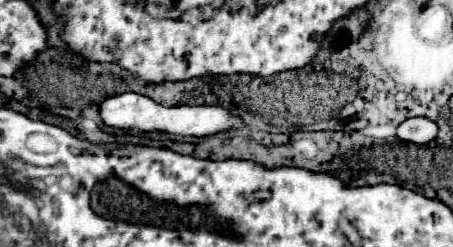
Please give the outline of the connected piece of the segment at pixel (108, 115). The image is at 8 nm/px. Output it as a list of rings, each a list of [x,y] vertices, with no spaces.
[[[123,93],[123,95],[115,95],[115,97],[105,99],[101,103],[101,117],[103,117],[105,125],[119,127],[119,129],[137,127],[139,131],[165,131],[165,133],[193,135],[193,137],[207,137],[207,135],[213,135],[213,133],[219,133],[219,131],[227,131],[235,123],[241,121],[239,115],[233,115],[223,107],[209,107],[209,105],[201,105],[201,107],[189,107],[189,105],[163,107],[163,105],[155,103],[153,99],[137,95],[137,93]]]

